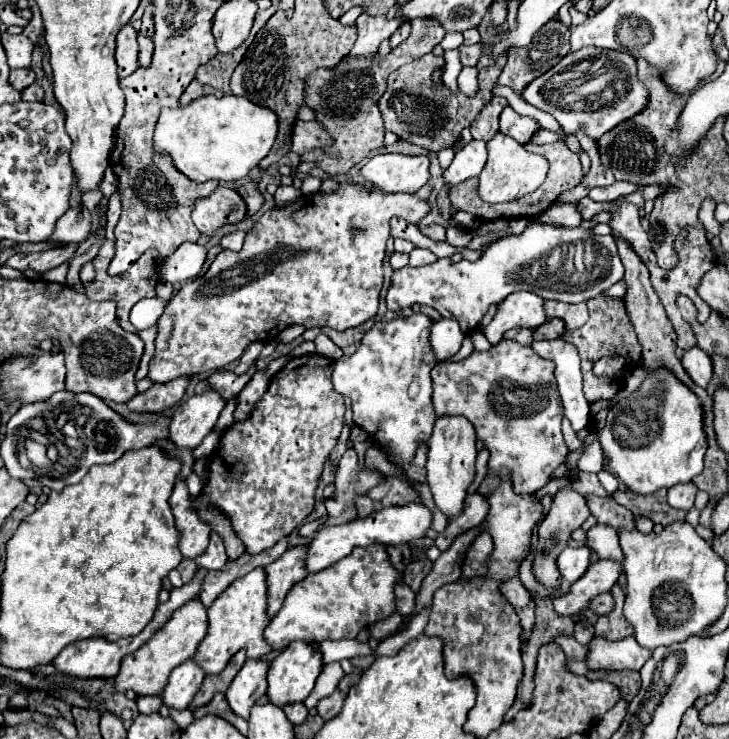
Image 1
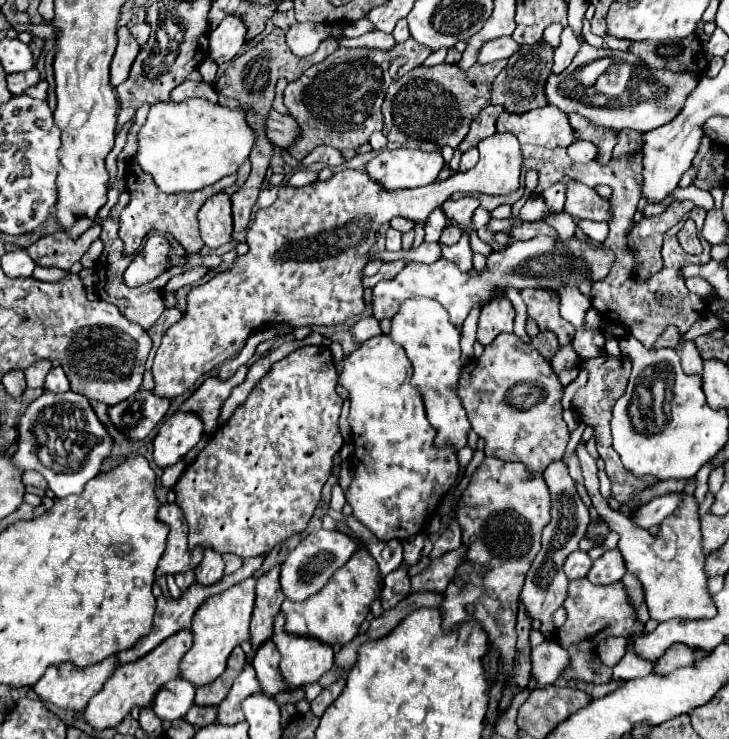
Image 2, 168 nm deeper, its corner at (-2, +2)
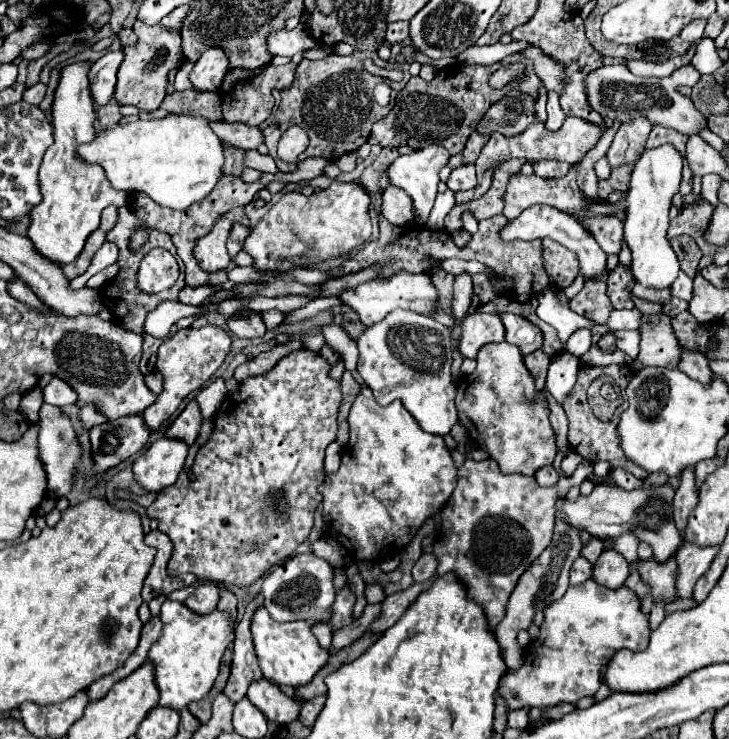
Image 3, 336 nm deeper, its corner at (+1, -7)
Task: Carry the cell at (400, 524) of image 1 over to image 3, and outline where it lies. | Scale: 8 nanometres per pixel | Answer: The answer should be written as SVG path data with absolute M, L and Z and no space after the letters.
M301 553L295 555L287 561L283 561L279 567L275 567L263 581L261 593L265 595L265 609L271 613L275 621L299 621L307 619L311 623L329 619L329 609L335 599L335 587L333 587L333 577L335 577L335 567L321 559L315 557L313 553Z

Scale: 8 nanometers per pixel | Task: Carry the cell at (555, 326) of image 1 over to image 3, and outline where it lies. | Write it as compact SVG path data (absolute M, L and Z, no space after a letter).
M537 349L537 351L529 353L529 355L525 355L525 365L527 365L527 369L531 371L531 375L535 377L537 389L543 389L543 387L545 387L547 369L549 369L549 365L551 365L551 359L549 359L541 349Z

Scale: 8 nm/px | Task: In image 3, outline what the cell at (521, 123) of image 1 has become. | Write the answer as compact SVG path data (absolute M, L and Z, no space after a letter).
M567 117L563 127L557 129L557 131L551 131L545 127L545 121L535 121L533 125L529 125L521 135L517 137L505 137L501 133L493 133L489 137L489 141L485 143L479 159L475 161L475 167L477 167L477 185L469 191L457 191L455 193L455 199L457 203L463 203L463 201L471 201L471 199L477 199L481 197L489 187L491 187L491 181L489 181L489 171L493 171L499 163L511 159L511 157L525 157L525 159L535 159L535 161L541 161L541 159L557 159L557 161L565 161L569 165L575 165L579 163L579 159L599 141L601 137L601 129L593 123L587 123L579 117Z

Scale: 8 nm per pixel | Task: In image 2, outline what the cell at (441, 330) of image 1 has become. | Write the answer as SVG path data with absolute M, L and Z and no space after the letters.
M410 298L402 302L398 312L392 316L388 336L392 338L392 342L404 348L414 368L412 386L422 396L428 422L438 430L436 446L452 446L456 450L466 446L466 434L470 430L470 422L456 394L456 384L462 372L460 330L450 324L448 312L430 298Z

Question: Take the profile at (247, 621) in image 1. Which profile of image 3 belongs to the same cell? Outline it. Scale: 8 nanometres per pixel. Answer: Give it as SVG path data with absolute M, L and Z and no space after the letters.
M171 599L163 603L161 619L163 635L151 647L149 661L155 663L155 679L161 691L159 705L181 711L189 703L203 699L213 687L219 675L221 657L235 639L237 621L231 617L229 611L215 609L209 615L197 615L195 611L189 611L189 607L185 607L183 603Z

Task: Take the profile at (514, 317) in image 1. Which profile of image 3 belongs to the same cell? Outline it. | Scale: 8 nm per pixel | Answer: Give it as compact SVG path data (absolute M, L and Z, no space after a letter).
M471 313L463 319L463 335L459 341L459 351L463 357L477 357L481 345L497 343L505 339L505 329L497 313Z

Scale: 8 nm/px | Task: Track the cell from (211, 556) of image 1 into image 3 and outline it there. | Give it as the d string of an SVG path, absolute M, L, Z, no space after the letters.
M201 581L201 585L197 587L195 593L191 593L185 601L185 605L197 613L211 613L213 609L217 609L219 603L219 587L215 583Z

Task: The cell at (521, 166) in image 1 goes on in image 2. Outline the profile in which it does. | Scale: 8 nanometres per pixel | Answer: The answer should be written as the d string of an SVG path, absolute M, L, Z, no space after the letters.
M494 134L484 138L478 144L478 150L482 152L480 162L468 170L468 172L456 172L448 180L436 180L430 186L424 188L412 188L412 190L384 190L378 182L368 178L366 172L360 170L342 170L336 172L330 180L316 180L302 188L282 186L278 190L278 198L272 206L258 210L250 228L246 242L250 246L248 254L238 256L234 262L234 268L222 274L216 274L210 282L192 288L188 294L188 310L184 318L166 330L162 336L162 342L156 350L154 364L152 364L152 376L154 376L154 394L160 398L174 400L176 396L184 394L200 376L212 372L218 364L224 360L230 360L236 356L248 336L254 332L260 332L266 326L272 324L292 324L298 326L314 326L314 324L340 324L346 318L358 316L364 310L364 288L360 284L362 280L362 268L368 264L368 252L374 246L376 232L384 222L390 222L394 216L402 216L414 222L424 222L428 214L442 206L454 192L462 194L512 194L518 188L520 172L522 172L522 154L520 154L520 142L514 138L514 134Z

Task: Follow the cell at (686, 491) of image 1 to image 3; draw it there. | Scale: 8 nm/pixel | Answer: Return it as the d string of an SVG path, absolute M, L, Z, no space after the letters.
M627 531L621 539L613 541L613 549L621 553L631 565L637 561L637 547L639 547L639 539L637 535L633 535L633 531Z

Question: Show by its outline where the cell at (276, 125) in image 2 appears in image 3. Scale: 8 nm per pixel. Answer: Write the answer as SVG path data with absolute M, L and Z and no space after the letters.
M211 123L211 129L219 135L221 141L225 143L233 143L239 149L257 149L259 145L265 143L263 131L259 127L249 127L243 123Z

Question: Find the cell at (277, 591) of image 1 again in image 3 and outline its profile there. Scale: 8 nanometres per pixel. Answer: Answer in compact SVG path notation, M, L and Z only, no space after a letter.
M257 595L245 609L243 619L237 623L237 637L233 643L233 665L231 665L231 677L225 687L225 695L229 695L231 701L241 701L247 693L247 687L251 681L261 679L261 667L257 663L257 653L253 651L253 635L249 633L249 619L253 619L253 611L257 607L263 607L261 595Z

